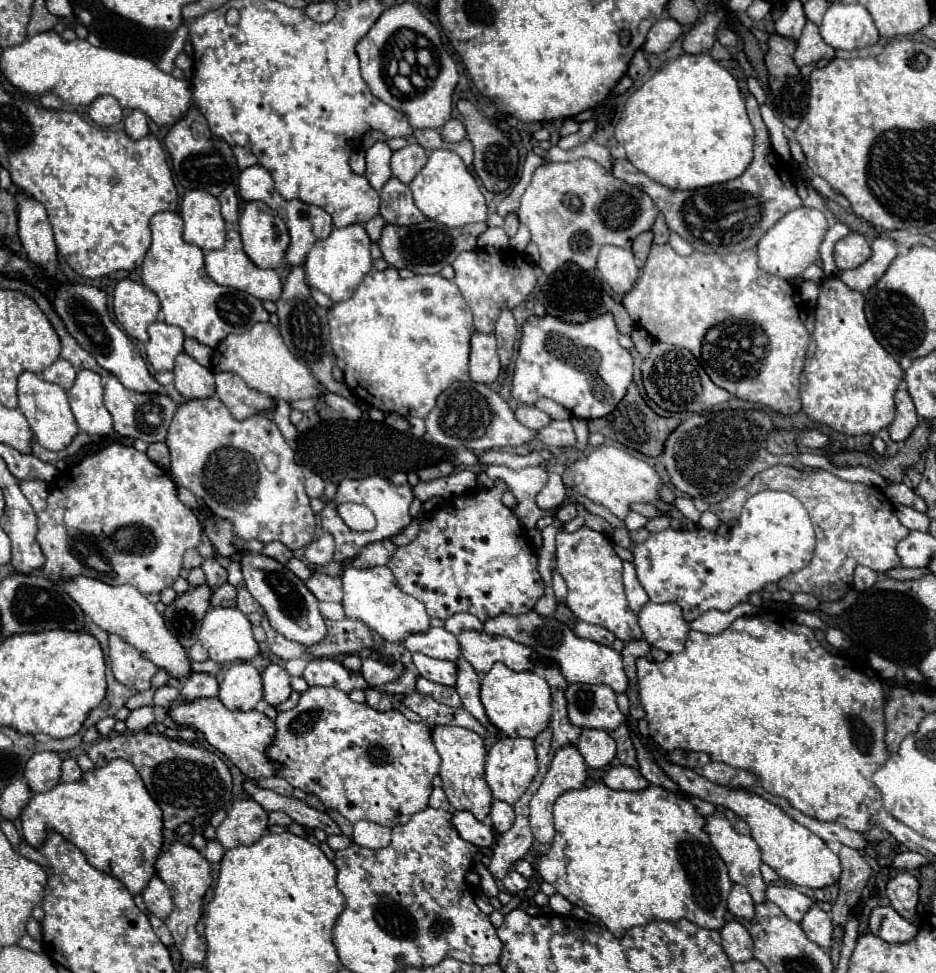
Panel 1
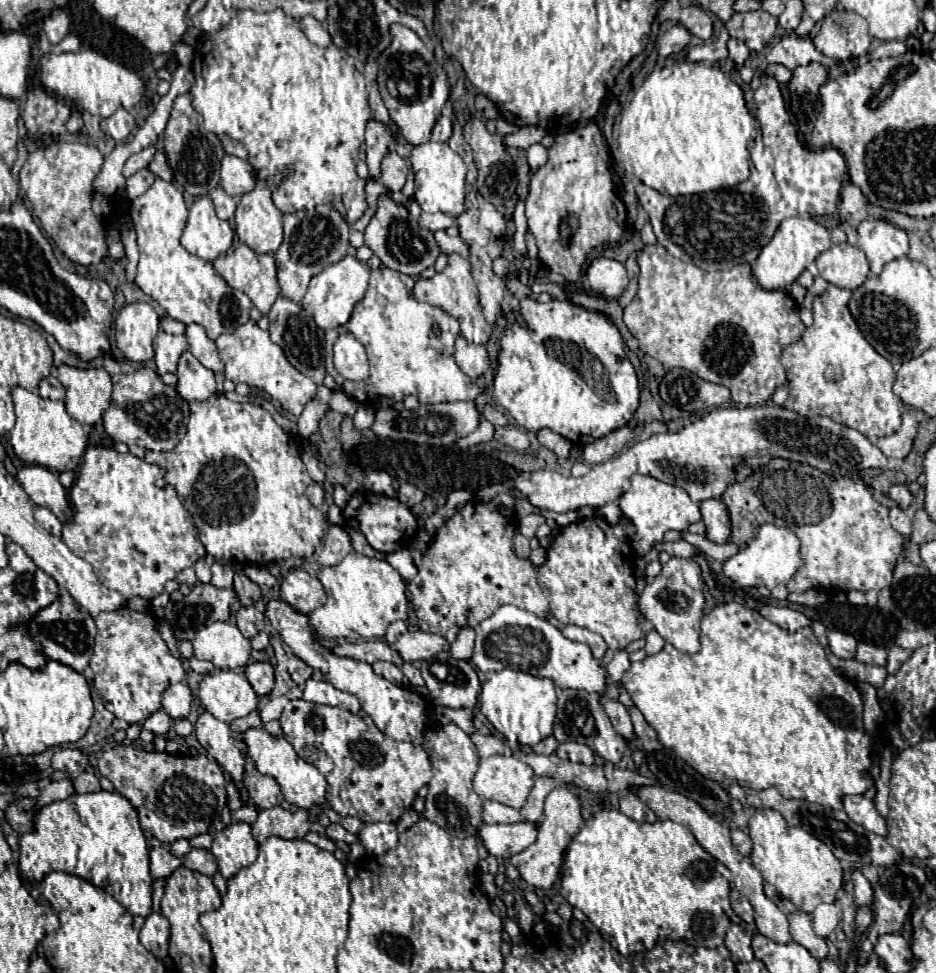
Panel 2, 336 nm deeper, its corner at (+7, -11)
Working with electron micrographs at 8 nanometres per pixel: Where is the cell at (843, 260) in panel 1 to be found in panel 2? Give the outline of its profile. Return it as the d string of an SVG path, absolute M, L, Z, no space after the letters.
M849 243L833 245L831 249L823 251L817 257L817 269L825 281L851 291L861 287L869 277L865 253Z

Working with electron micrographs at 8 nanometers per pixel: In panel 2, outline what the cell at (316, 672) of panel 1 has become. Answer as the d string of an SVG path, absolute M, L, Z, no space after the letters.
M309 679L305 685L305 691L303 691L303 699L313 701L313 703L325 703L325 705L343 705L351 713L359 713L359 709L361 709L355 695L339 691L327 681Z

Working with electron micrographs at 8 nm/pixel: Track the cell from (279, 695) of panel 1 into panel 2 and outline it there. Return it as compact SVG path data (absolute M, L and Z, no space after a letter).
M255 661L255 663L249 663L247 669L245 669L245 675L247 675L247 681L251 683L251 687L255 689L257 695L269 695L273 685L275 685L275 679L273 679L273 667L271 663L267 661Z

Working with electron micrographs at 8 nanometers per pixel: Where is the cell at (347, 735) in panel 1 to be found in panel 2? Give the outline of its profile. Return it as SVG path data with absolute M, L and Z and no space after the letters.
M293 699L285 705L279 721L297 755L325 775L329 783L327 807L343 817L359 817L363 823L395 823L413 805L417 791L433 777L421 745L395 741L347 709Z

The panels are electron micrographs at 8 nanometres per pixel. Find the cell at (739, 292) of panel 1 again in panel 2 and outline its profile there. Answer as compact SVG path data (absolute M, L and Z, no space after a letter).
M645 245L637 255L637 263L641 269L639 291L625 307L623 321L633 337L639 339L641 351L661 361L665 369L681 367L705 381L725 385L731 391L731 399L739 405L769 403L773 391L787 383L781 349L795 343L805 331L795 299L787 291L763 289L749 265L707 273L697 265L675 259L661 245Z

